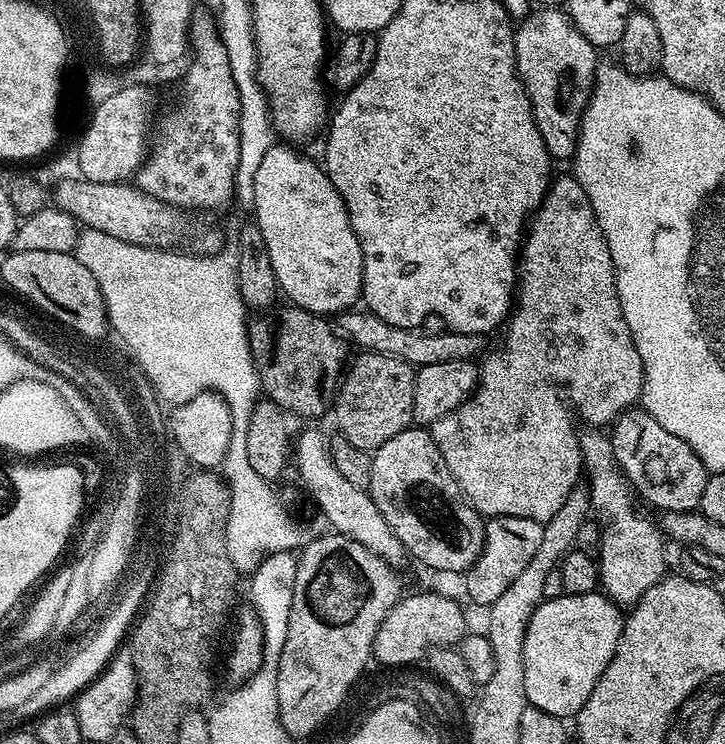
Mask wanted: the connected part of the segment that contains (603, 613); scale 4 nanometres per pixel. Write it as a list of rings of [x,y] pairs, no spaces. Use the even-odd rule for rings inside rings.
[[[600,590],[577,596],[554,596],[539,604],[530,618],[524,639],[527,703],[538,710],[546,710],[546,714],[561,718],[575,717],[582,710],[586,698],[590,698],[590,690],[594,690],[598,678],[602,678],[602,670],[610,666],[610,658],[614,658],[614,650],[618,650],[625,619],[621,605],[609,600]]]

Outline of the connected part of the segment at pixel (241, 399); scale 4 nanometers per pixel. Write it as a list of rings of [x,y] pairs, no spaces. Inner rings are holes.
[[[84,228],[76,239],[74,254],[88,254],[88,262],[98,270],[98,274],[126,276],[126,286],[120,288],[124,292],[114,292],[114,308],[108,314],[114,314],[113,324],[120,332],[124,331],[136,356],[164,396],[172,400],[184,400],[188,404],[190,398],[198,394],[217,392],[232,411],[232,441],[222,465],[222,475],[230,494],[230,514],[226,518],[226,550],[237,573],[251,574],[270,554],[302,550],[310,542],[325,535],[326,521],[319,514],[313,515],[313,520],[300,528],[299,522],[280,505],[272,489],[275,487],[259,474],[254,474],[254,466],[250,466],[250,458],[246,458],[246,426],[250,426],[250,414],[262,393],[248,345],[248,320],[244,299],[238,290],[238,254],[235,247],[225,246],[213,256],[181,254],[176,250],[143,248],[122,242],[122,238],[110,238],[110,234],[102,234],[102,230]]]

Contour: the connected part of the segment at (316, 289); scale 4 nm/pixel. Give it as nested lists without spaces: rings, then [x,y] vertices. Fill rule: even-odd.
[[[273,146],[266,156],[259,163],[258,174],[254,179],[254,222],[262,230],[262,238],[266,250],[270,254],[270,262],[274,265],[274,274],[276,275],[276,283],[279,291],[289,296],[291,303],[298,308],[304,308],[308,312],[314,313],[316,316],[331,318],[337,312],[347,312],[357,307],[358,301],[361,299],[364,291],[364,263],[362,262],[362,246],[358,242],[358,238],[354,234],[354,230],[350,226],[350,218],[346,206],[342,202],[342,194],[338,194],[338,190],[334,186],[334,182],[330,182],[328,173],[324,171],[319,163],[316,164],[308,156],[303,156],[300,152],[295,152],[295,147],[284,146],[288,148],[280,148]]]

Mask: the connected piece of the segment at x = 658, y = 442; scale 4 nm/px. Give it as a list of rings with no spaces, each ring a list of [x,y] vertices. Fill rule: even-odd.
[[[633,406],[620,413],[610,428],[614,446],[614,458],[624,477],[631,482],[641,501],[661,508],[661,513],[694,512],[702,502],[702,490],[706,490],[708,467],[666,426],[662,426],[643,407]]]

